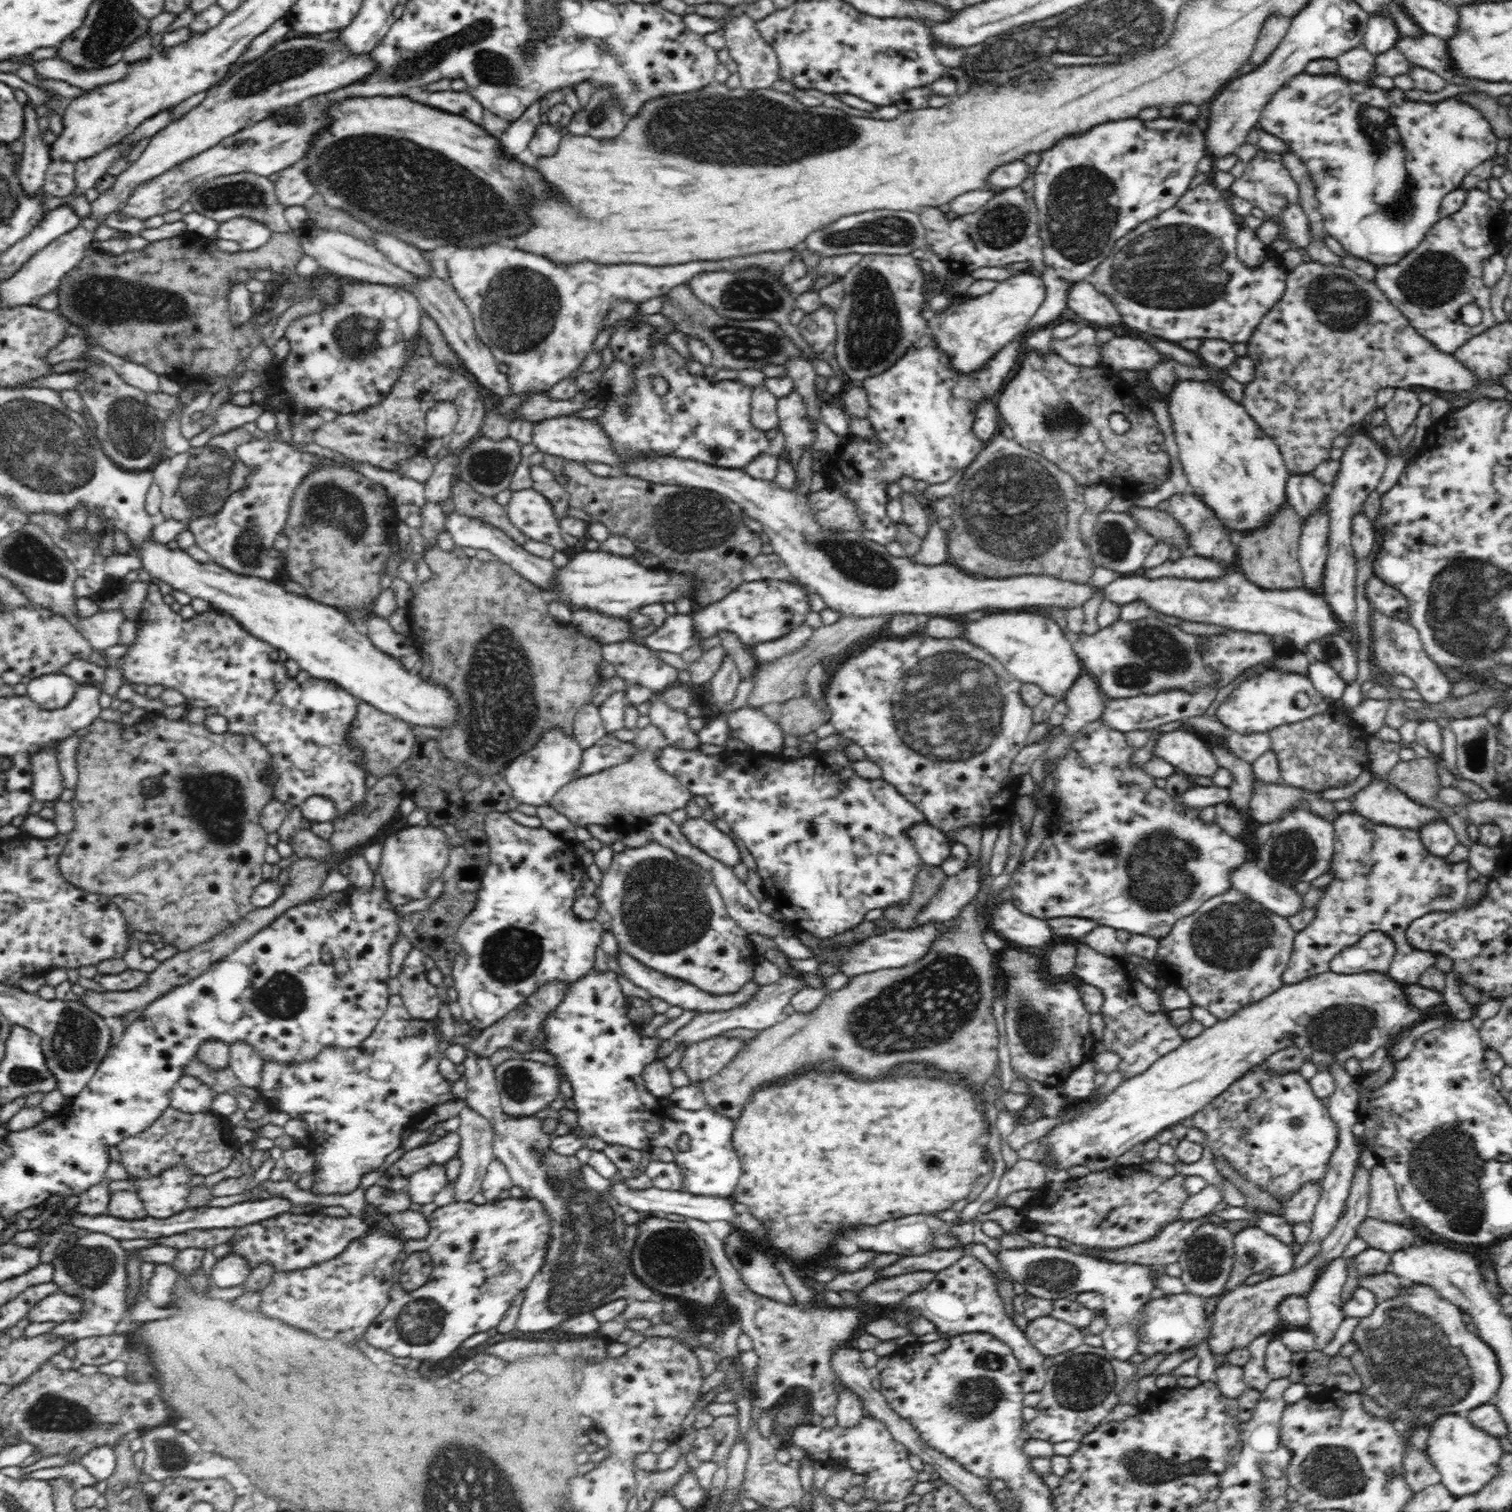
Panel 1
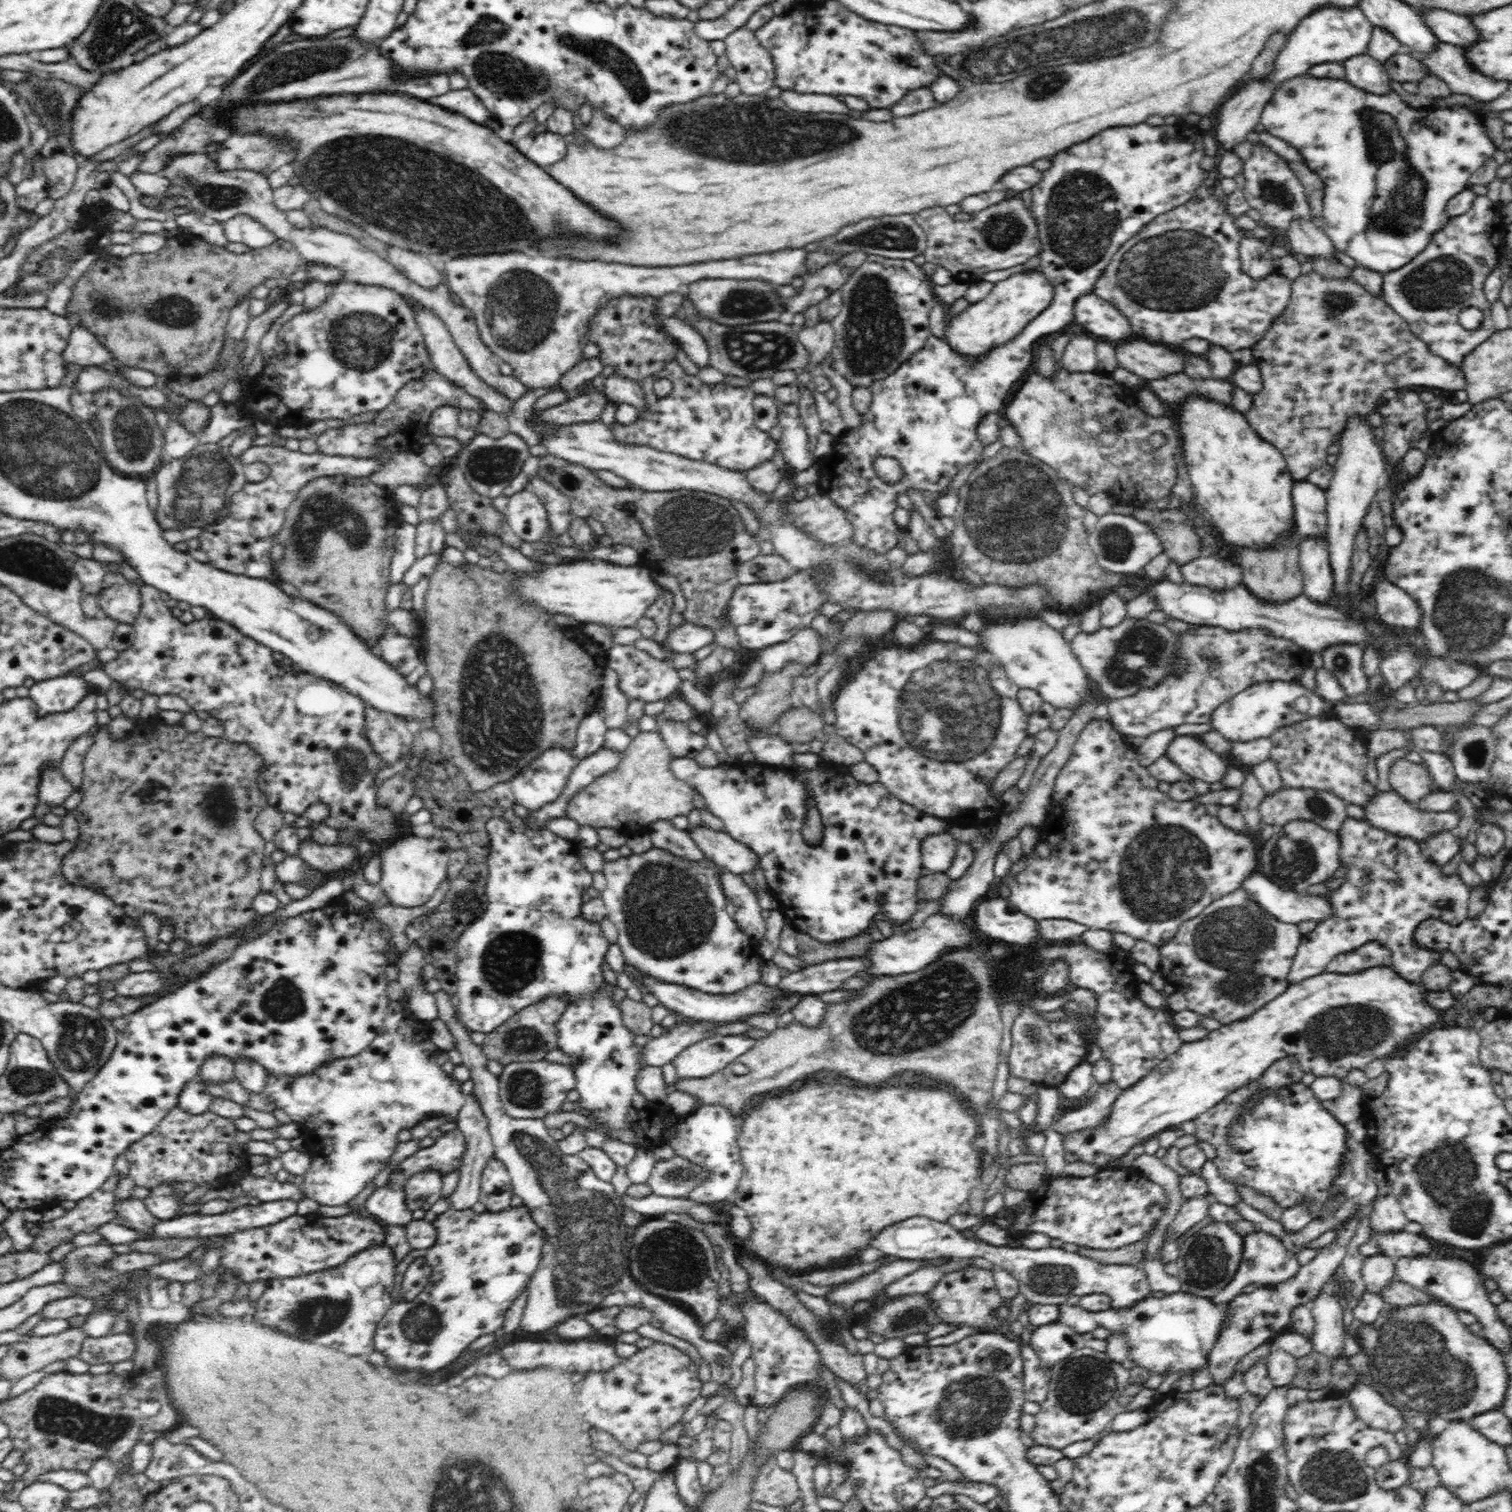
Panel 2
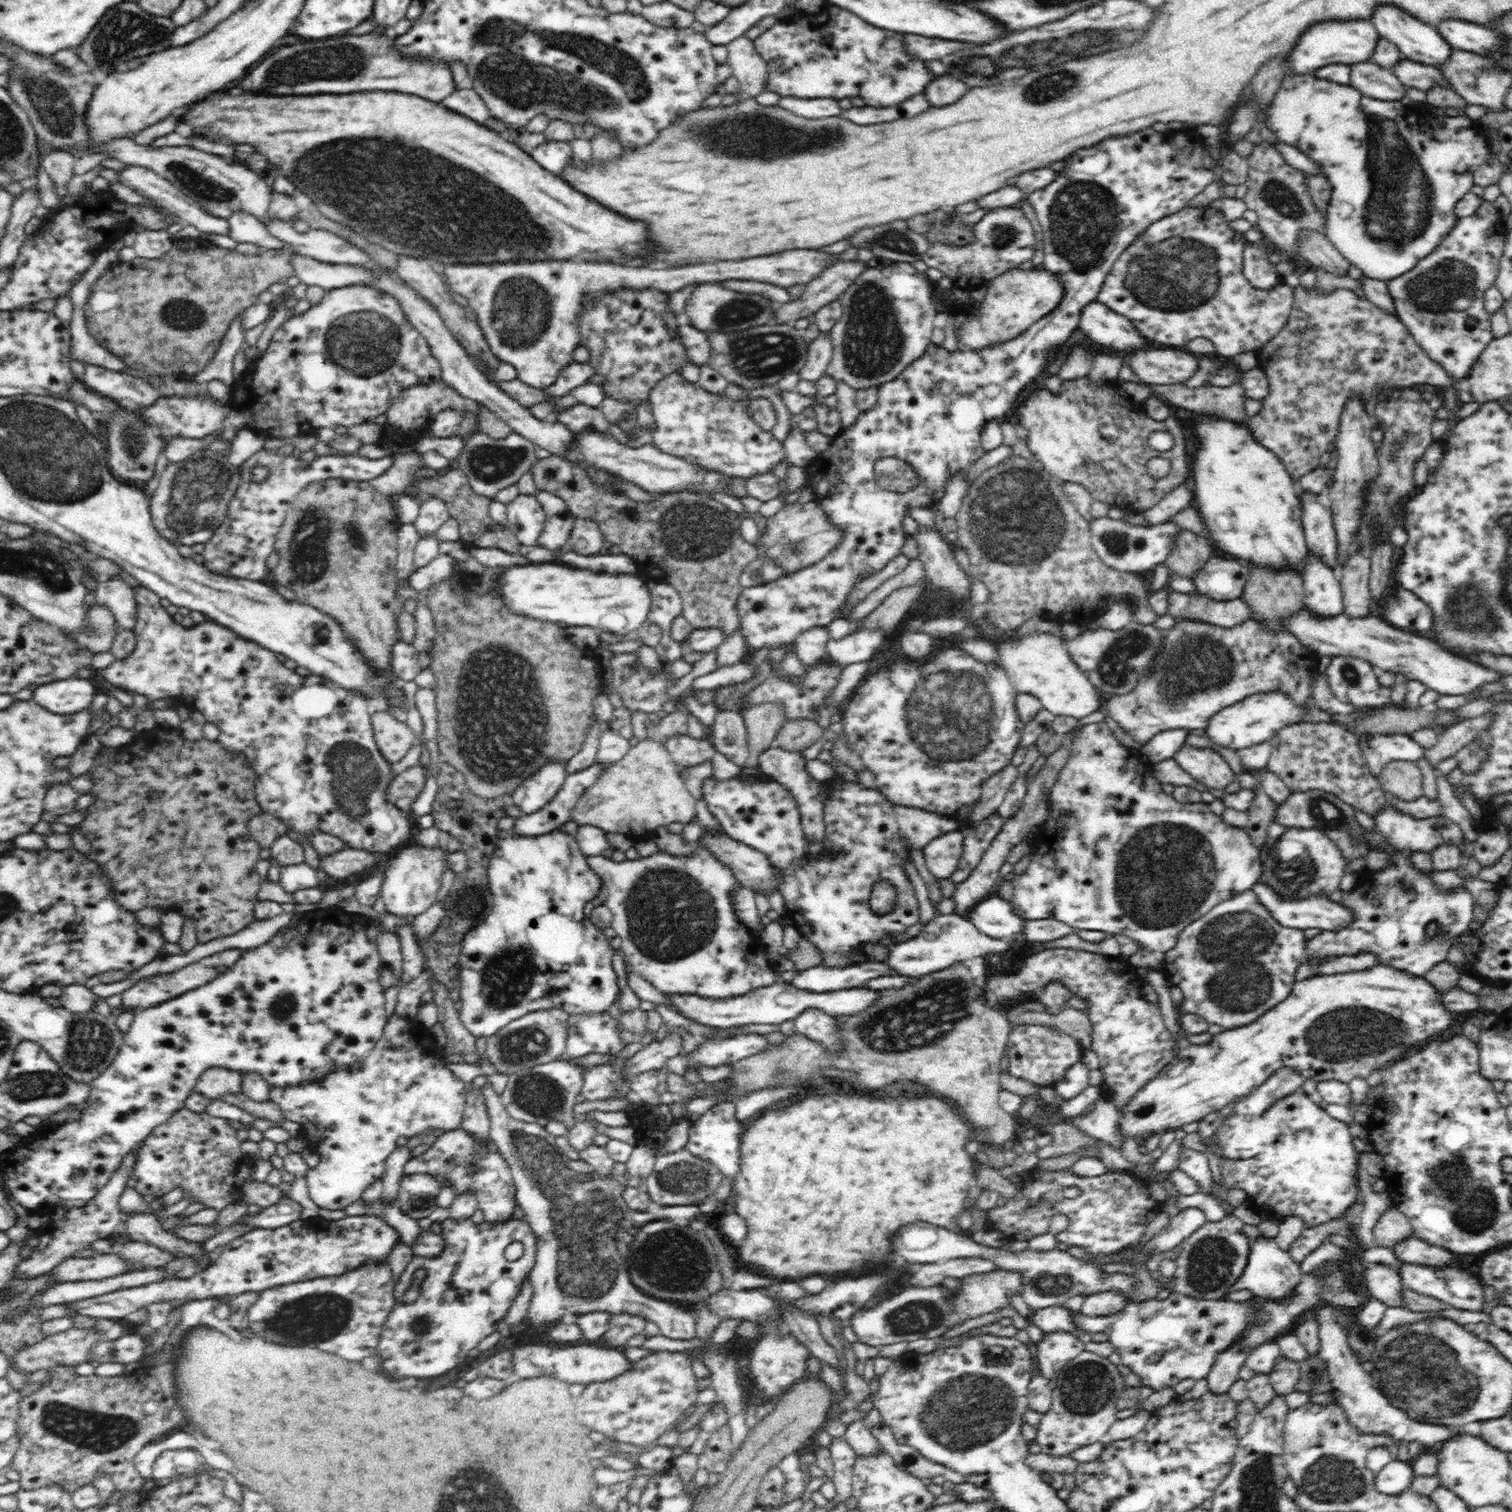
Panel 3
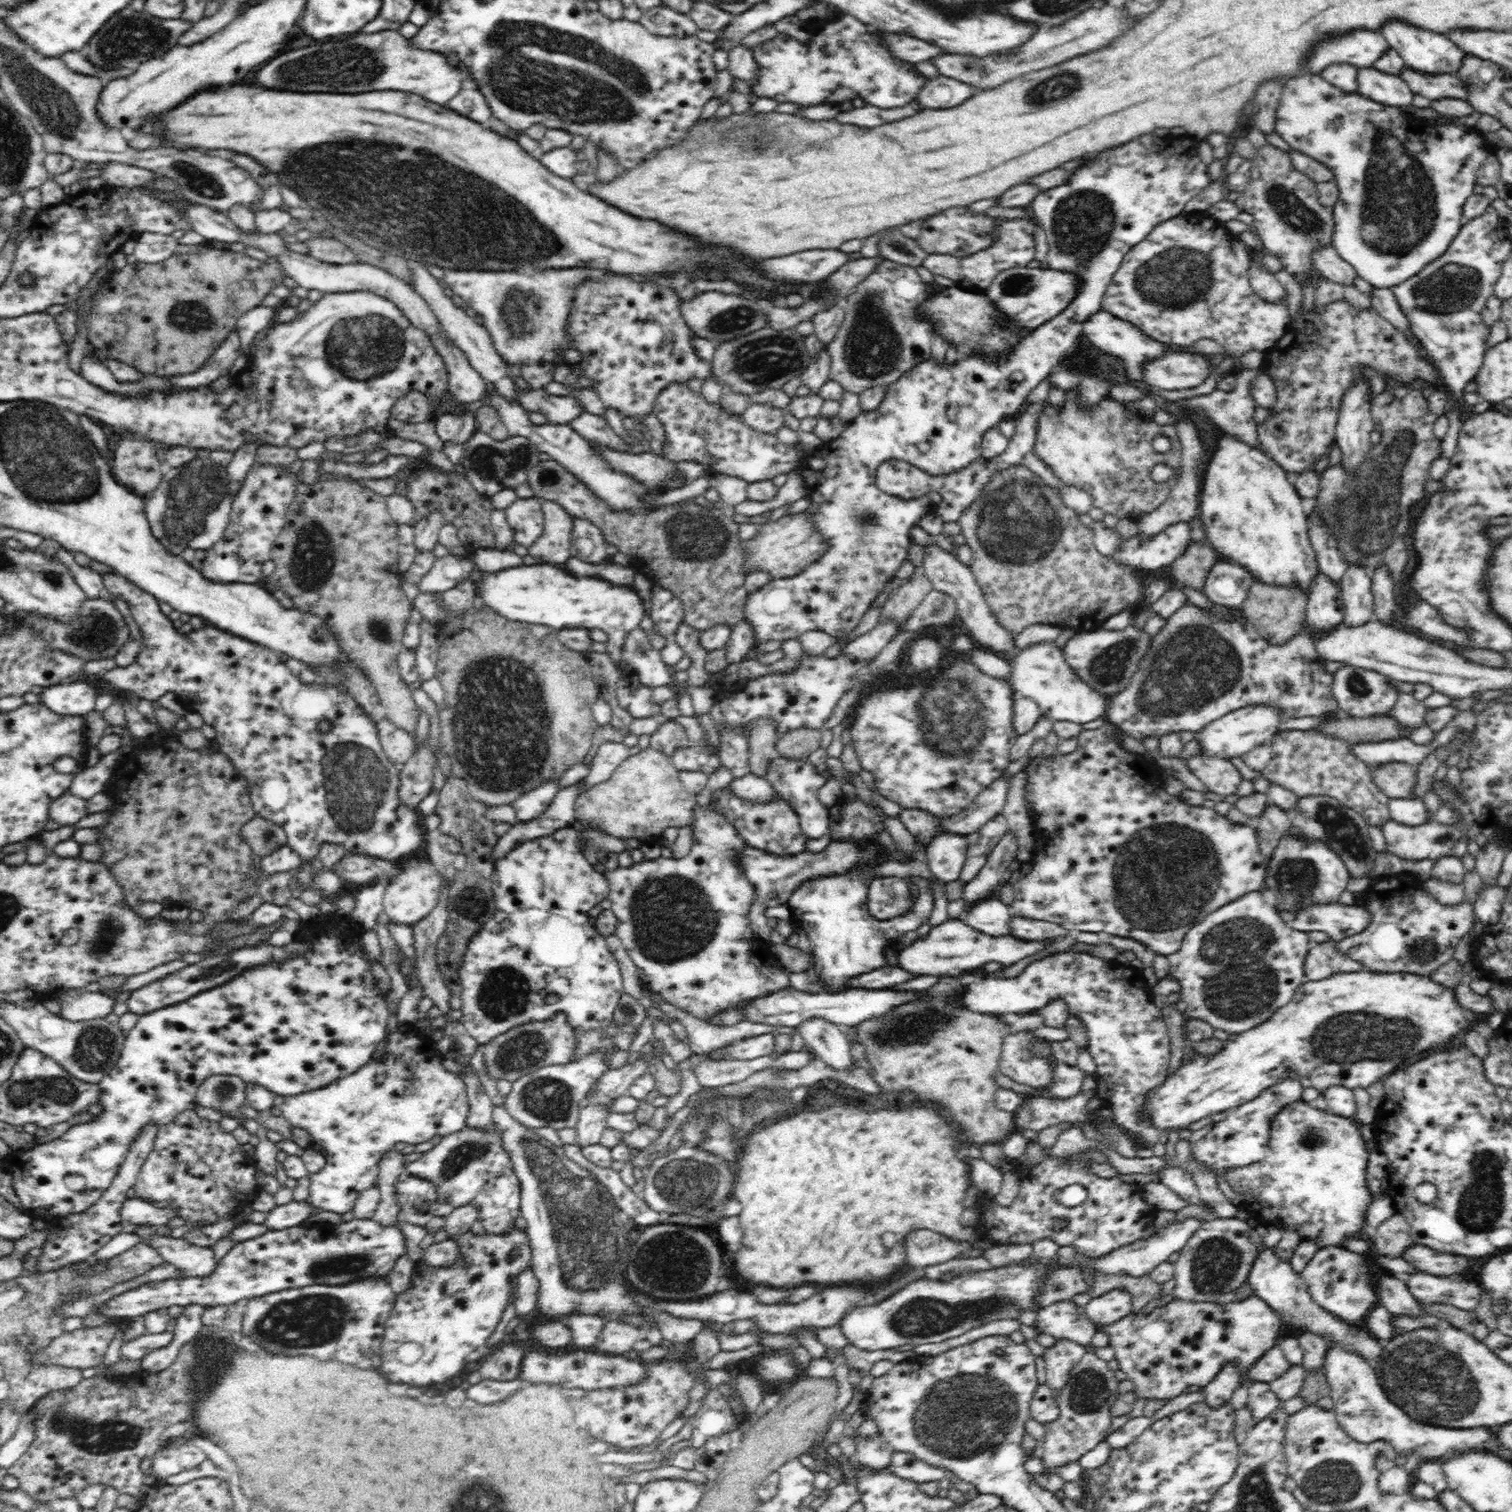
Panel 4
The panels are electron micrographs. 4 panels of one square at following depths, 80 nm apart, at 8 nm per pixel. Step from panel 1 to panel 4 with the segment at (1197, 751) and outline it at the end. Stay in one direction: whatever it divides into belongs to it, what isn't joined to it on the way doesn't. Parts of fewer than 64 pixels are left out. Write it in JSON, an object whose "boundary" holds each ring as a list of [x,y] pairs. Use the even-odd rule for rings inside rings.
{"boundary":[[[1205,754],[1182,759],[1210,791],[1220,796],[1236,794],[1243,776],[1229,760]]]}

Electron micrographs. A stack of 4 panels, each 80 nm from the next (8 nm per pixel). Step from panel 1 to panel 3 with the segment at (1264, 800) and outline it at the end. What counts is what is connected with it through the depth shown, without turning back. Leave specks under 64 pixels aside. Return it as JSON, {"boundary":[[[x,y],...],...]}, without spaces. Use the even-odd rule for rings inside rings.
{"boundary":[[[1308,790],[1306,792],[1291,792],[1286,798],[1286,802],[1280,802],[1276,806],[1276,818],[1274,822],[1282,824],[1282,826],[1292,828],[1316,828],[1325,831],[1326,836],[1337,845],[1342,856],[1348,860],[1358,860],[1358,858],[1366,858],[1370,847],[1364,839],[1364,828],[1356,820],[1354,815],[1355,808],[1340,800],[1335,794],[1330,792]]]}

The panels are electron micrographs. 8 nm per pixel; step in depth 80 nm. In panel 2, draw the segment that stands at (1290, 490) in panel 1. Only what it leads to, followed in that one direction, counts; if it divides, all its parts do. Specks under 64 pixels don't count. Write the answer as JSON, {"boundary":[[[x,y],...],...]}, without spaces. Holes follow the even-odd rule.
{"boundary":[[[1294,482],[1292,503],[1294,503],[1295,524],[1302,540],[1320,537],[1327,541],[1326,489],[1311,482]]]}

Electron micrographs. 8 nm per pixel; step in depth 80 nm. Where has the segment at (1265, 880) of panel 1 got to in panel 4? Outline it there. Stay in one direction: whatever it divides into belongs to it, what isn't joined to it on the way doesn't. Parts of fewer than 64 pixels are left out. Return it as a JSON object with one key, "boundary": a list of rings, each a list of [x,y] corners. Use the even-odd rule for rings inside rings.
{"boundary":[[[1357,904],[1317,905],[1296,913],[1278,911],[1278,914],[1290,928],[1302,932],[1320,930],[1336,943],[1366,930],[1373,920],[1371,913]]]}

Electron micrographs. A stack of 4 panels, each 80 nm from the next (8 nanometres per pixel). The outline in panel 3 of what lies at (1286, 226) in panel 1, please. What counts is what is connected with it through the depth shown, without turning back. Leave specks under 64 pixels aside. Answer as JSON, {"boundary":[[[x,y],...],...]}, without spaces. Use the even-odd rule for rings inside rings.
{"boundary":[[[1302,230],[1298,240],[1298,254],[1302,255],[1312,266],[1321,268],[1334,276],[1344,276],[1350,268],[1340,251],[1320,230]]]}

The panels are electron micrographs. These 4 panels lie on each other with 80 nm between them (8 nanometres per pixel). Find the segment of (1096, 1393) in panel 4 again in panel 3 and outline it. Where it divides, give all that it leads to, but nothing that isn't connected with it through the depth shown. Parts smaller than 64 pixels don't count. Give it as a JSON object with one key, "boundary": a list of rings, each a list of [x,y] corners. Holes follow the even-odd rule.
{"boundary":[[[1085,1350],[1068,1362],[1054,1382],[1052,1407],[1042,1416],[1037,1427],[1035,1441],[1041,1446],[1041,1452],[1070,1457],[1076,1448],[1100,1441],[1117,1420],[1116,1400],[1123,1390],[1124,1376],[1109,1358]]]}

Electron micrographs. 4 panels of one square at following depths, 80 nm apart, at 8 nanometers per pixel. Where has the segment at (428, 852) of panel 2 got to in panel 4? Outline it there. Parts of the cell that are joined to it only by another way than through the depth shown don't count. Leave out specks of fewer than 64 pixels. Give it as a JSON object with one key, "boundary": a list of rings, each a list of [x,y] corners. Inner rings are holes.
{"boundary":[[[410,856],[410,858],[406,858],[406,860],[398,862],[398,864],[402,867],[402,871],[385,889],[383,911],[388,915],[391,923],[414,927],[438,905],[444,880],[428,856]]]}

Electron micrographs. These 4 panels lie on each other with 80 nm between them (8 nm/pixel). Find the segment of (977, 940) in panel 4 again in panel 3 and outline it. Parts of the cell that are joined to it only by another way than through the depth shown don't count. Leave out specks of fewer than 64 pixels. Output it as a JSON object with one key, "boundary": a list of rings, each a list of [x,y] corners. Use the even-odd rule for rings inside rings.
{"boundary":[[[956,913],[939,915],[921,928],[921,932],[916,938],[901,941],[889,945],[884,950],[888,952],[888,961],[884,962],[890,969],[894,969],[898,975],[910,977],[924,976],[932,972],[946,970],[952,964],[974,960],[974,958],[984,958],[984,956],[1004,956],[1006,952],[1014,952],[1016,948],[1022,948],[1024,942],[1018,942],[1018,946],[1009,940],[996,940],[980,932],[968,918],[958,916]]]}

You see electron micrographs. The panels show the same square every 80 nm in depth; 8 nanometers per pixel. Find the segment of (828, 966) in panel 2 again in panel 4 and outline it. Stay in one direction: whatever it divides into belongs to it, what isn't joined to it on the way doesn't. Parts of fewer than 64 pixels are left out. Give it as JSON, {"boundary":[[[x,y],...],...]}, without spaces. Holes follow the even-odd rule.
{"boundary":[[[887,964],[884,968],[878,968],[878,970],[872,970],[872,972],[848,978],[846,985],[850,986],[850,988],[882,990],[894,988],[896,984],[908,982],[912,978],[918,978],[918,975],[912,975],[906,969],[902,969],[902,967],[893,967]]]}

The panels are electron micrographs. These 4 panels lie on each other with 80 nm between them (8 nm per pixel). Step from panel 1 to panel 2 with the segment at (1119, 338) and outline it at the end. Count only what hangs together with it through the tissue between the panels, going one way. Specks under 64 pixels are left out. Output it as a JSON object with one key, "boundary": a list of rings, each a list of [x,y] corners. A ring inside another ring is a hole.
{"boundary":[[[1135,337],[1130,344],[1114,344],[1114,353],[1119,368],[1129,370],[1144,380],[1158,380],[1170,374],[1182,372],[1184,356],[1164,346],[1150,346],[1148,342],[1140,342],[1143,338]]]}

